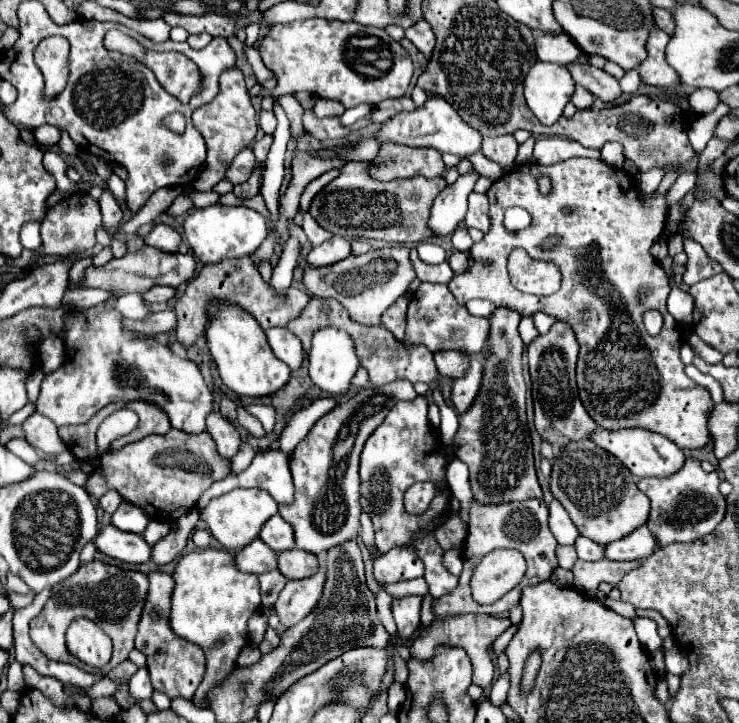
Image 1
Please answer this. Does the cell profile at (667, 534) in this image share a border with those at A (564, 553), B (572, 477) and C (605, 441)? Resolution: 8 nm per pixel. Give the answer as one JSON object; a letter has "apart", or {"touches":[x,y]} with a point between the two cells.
{"A":"apart","B":{"touches":[647,497]},"C":{"touches":[663,476]}}

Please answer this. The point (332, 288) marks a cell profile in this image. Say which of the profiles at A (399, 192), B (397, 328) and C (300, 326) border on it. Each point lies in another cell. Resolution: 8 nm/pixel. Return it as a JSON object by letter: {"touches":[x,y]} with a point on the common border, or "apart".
{"A":{"touches":[399,244]},"B":{"touches":[389,306]},"C":{"touches":[339,303]}}

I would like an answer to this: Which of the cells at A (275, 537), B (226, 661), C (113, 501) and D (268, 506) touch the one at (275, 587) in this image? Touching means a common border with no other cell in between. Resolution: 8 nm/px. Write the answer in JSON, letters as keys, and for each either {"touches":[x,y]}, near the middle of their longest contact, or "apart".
{"A":"apart","B":{"touches":[259,591]},"C":"apart","D":"apart"}

